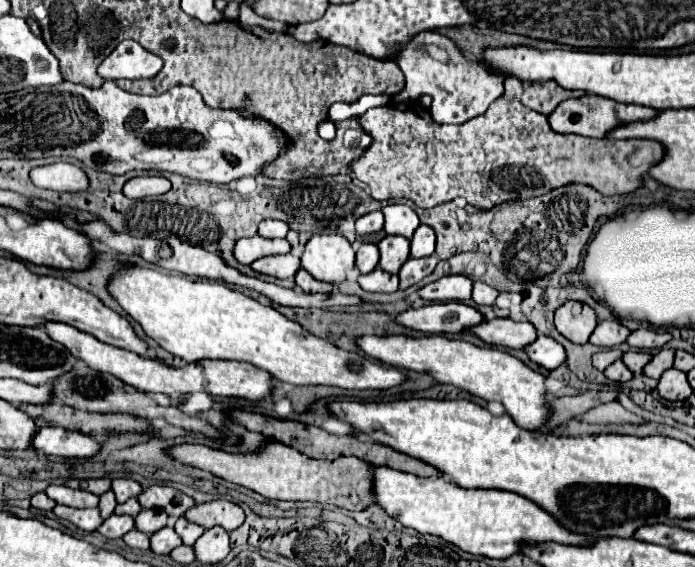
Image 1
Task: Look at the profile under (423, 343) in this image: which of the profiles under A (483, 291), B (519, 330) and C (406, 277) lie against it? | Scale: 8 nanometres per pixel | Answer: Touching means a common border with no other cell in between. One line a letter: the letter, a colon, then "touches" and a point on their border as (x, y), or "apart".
A: apart
B: touches (499, 347)
C: apart

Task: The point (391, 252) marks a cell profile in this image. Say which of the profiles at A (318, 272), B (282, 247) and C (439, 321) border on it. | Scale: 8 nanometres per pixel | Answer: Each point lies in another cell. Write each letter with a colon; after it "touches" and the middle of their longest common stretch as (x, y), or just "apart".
A: apart
B: apart
C: apart

